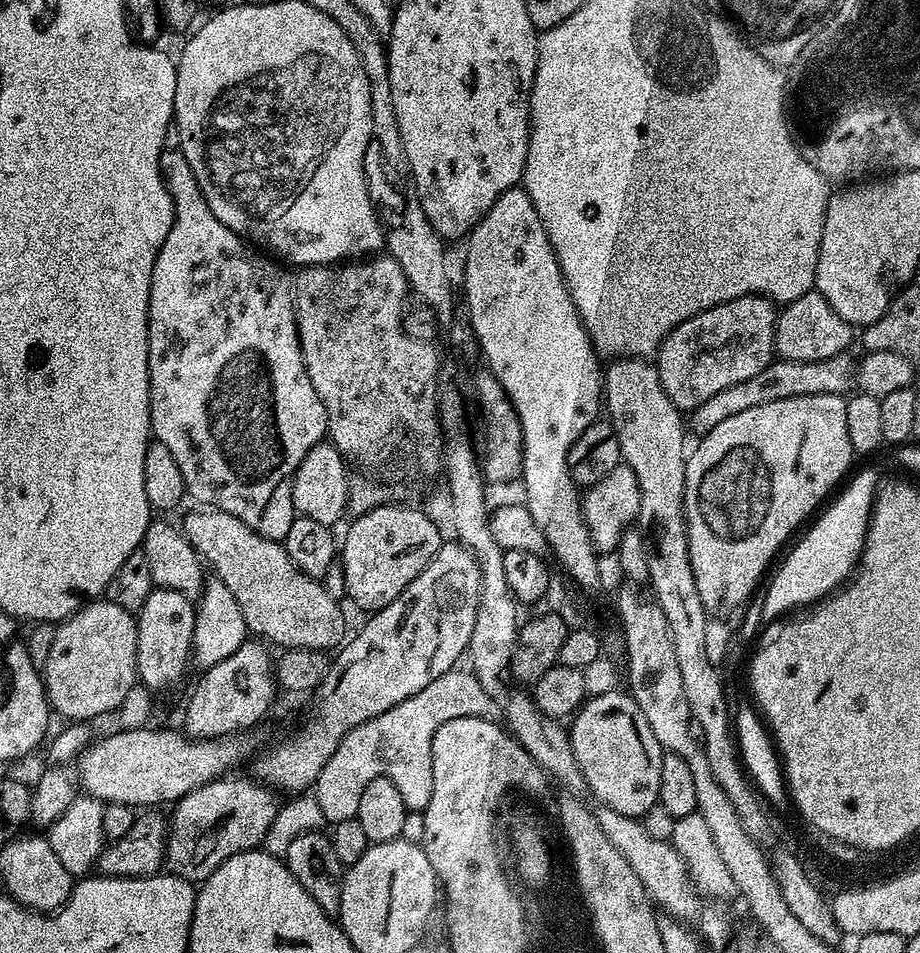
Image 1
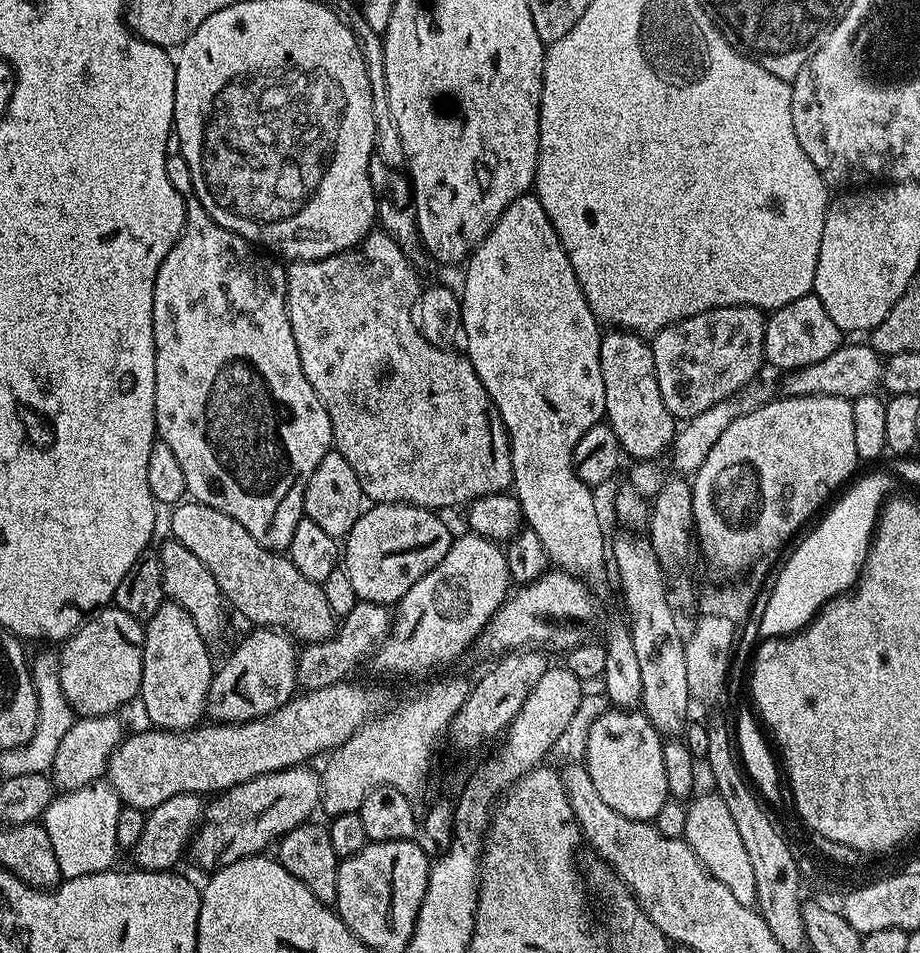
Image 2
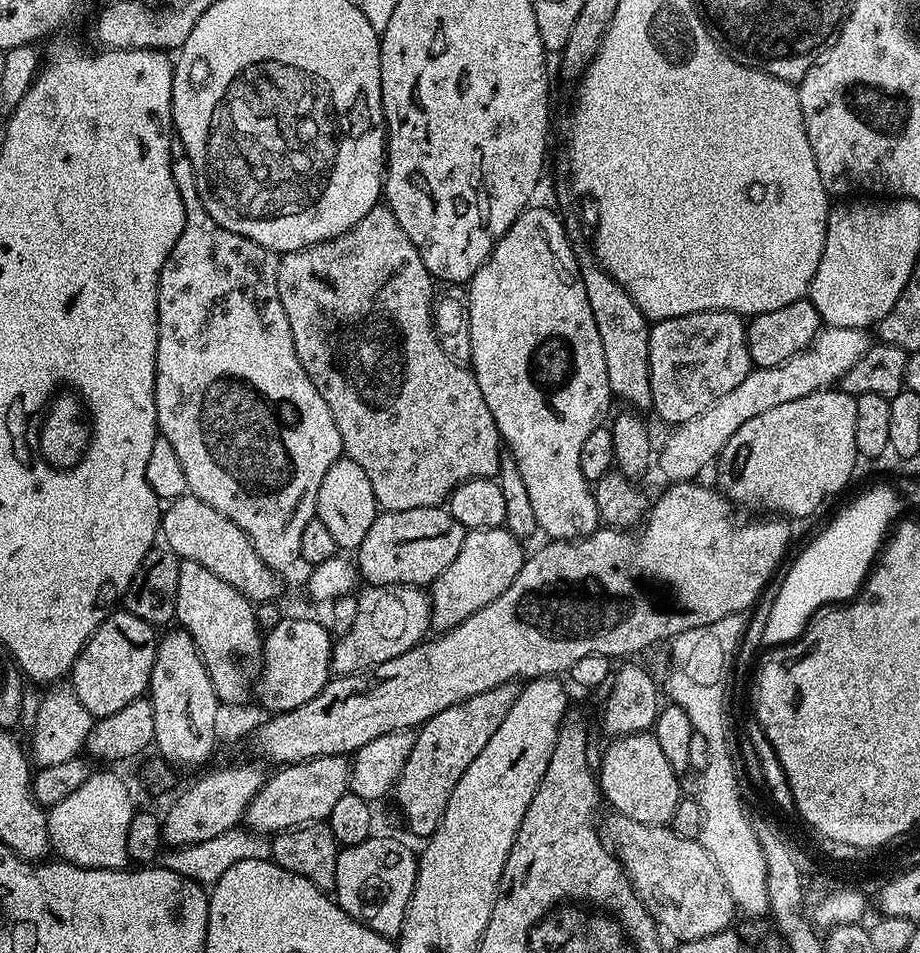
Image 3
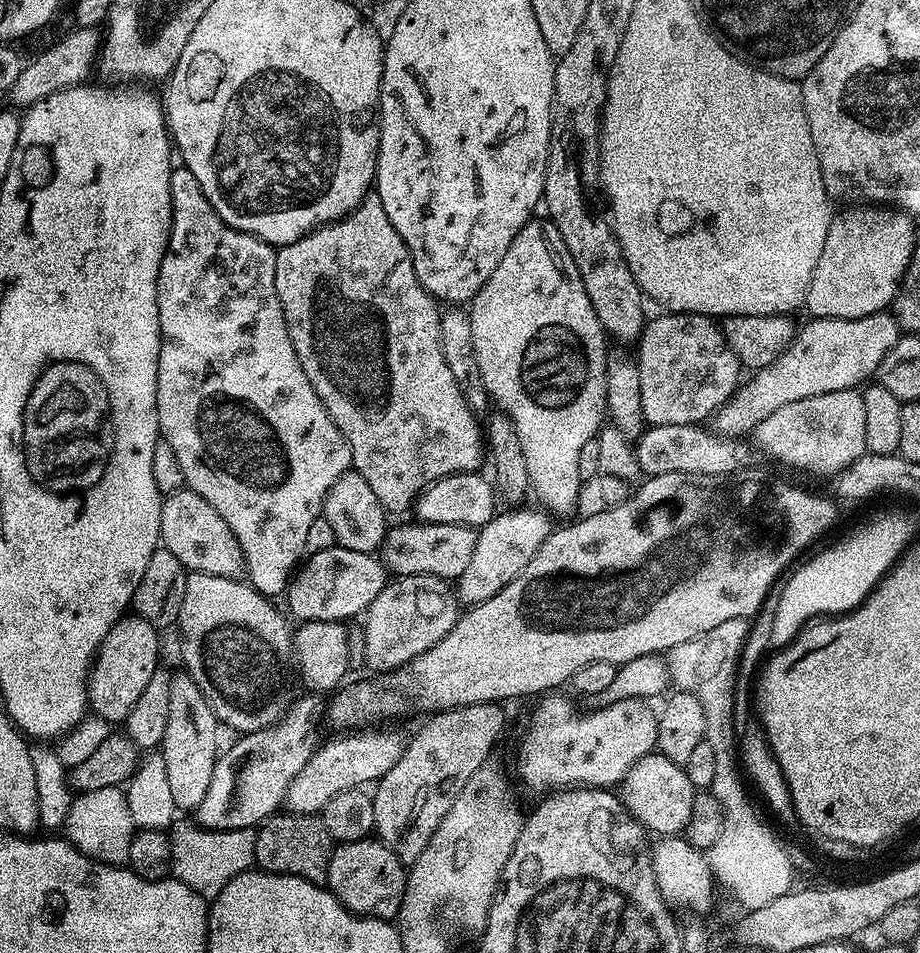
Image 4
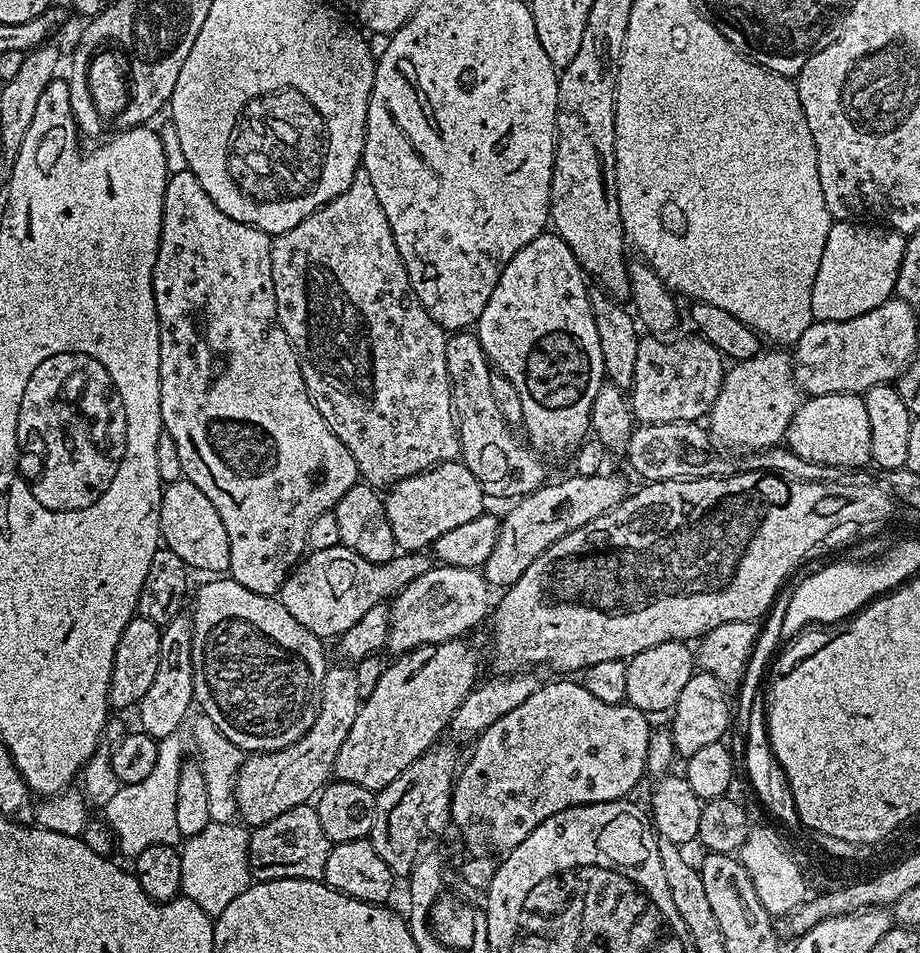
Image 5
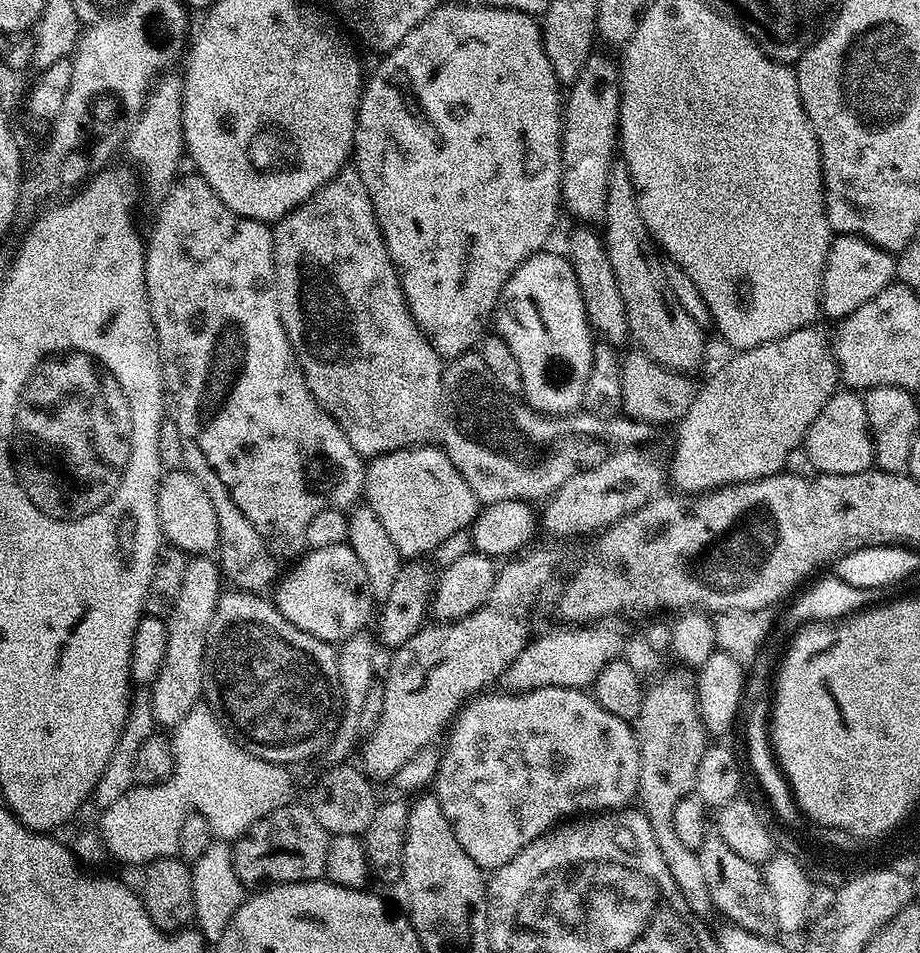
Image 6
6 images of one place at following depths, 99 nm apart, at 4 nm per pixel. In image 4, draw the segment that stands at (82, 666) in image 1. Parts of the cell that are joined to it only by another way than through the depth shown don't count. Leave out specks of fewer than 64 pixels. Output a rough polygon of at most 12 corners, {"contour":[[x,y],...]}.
{"contour":[[125,614],[88,673],[91,711],[127,721],[154,678],[161,633]]}

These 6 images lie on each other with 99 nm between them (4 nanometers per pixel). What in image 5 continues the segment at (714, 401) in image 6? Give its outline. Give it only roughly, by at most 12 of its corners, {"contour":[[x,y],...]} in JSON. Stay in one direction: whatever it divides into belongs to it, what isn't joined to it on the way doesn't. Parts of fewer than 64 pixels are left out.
{"contour":[[761,350],[725,371],[717,441],[777,447],[802,403],[794,360]]}

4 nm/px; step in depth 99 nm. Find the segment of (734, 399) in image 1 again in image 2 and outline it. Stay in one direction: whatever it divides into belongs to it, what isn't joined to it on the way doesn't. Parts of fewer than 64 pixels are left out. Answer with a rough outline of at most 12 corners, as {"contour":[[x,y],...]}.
{"contour":[[871,343],[789,371],[784,396],[856,400],[881,387]]}

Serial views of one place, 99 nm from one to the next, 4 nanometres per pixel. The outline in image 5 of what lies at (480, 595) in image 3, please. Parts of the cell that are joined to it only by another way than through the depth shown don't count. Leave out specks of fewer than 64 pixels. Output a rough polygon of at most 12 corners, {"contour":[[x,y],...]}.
{"contour":[[620,476],[545,482],[503,513],[482,569],[503,590],[630,495]]}

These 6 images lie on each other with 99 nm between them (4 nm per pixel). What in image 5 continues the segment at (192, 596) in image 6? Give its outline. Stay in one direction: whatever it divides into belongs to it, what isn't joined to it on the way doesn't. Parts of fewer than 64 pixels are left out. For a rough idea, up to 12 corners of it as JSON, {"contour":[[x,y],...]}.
{"contour":[[192,617],[163,625],[139,731],[158,742],[194,708]]}

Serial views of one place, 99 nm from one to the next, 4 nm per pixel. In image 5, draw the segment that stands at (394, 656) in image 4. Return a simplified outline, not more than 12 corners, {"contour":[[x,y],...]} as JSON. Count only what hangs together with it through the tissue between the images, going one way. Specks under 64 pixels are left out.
{"contour":[[433,566],[395,594],[387,651],[459,640],[489,615],[479,568]]}

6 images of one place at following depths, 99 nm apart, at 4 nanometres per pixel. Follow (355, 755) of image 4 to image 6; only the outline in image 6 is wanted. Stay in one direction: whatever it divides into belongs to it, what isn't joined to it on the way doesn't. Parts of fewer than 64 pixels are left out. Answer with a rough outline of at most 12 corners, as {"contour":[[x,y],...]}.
{"contour":[[548,548],[391,653],[359,749],[373,781],[437,739],[530,643]]}

